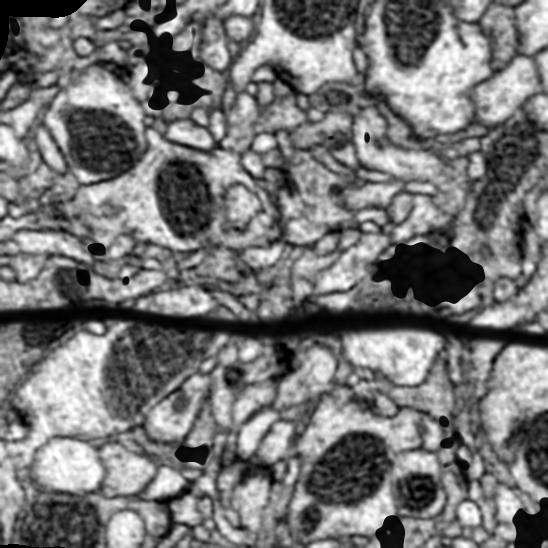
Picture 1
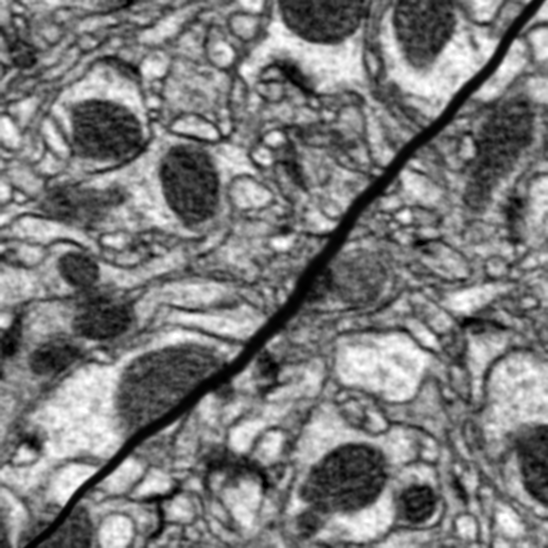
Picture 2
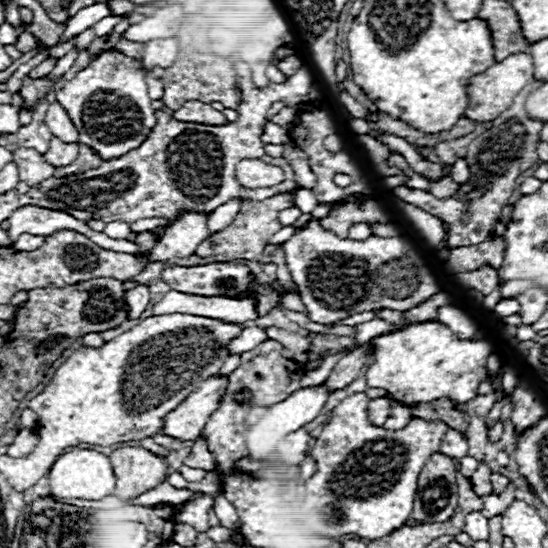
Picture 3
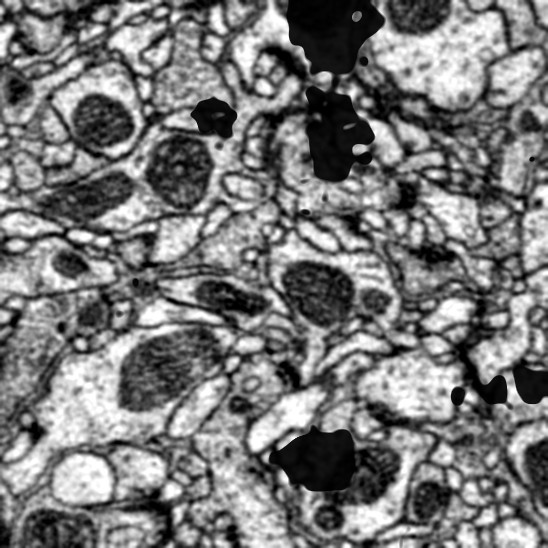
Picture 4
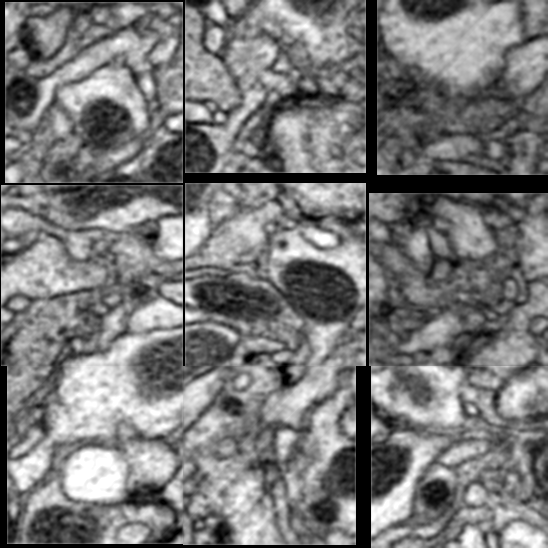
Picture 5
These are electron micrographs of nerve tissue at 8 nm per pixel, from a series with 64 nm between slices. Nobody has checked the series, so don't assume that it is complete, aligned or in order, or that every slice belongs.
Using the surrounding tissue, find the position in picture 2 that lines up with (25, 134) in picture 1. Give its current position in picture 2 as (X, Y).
(29, 124)

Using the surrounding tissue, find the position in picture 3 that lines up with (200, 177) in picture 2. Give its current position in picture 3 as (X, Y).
(208, 162)

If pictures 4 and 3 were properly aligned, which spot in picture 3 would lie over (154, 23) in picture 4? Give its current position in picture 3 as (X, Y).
(162, 17)

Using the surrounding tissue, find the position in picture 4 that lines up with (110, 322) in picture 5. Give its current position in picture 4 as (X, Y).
(110, 321)

